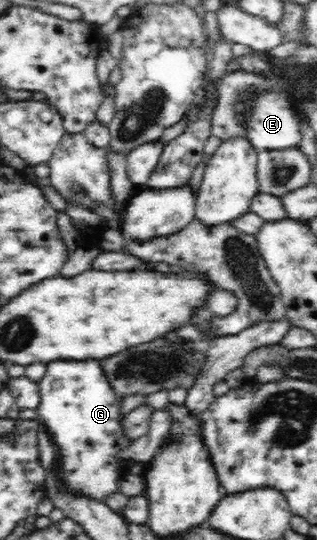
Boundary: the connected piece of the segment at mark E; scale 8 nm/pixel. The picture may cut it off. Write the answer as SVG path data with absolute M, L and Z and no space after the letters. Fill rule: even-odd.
M259 92L257 96L253 96L245 129L247 129L246 138L259 151L281 151L287 148L298 148L301 144L301 125L295 108L288 100L288 96L276 92Z

